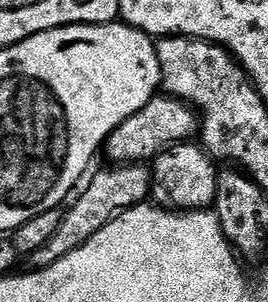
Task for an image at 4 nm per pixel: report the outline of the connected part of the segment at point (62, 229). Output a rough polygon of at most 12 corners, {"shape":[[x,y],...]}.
{"shape":[[150,168],[91,175],[31,269],[84,246],[120,213],[150,200]]}

